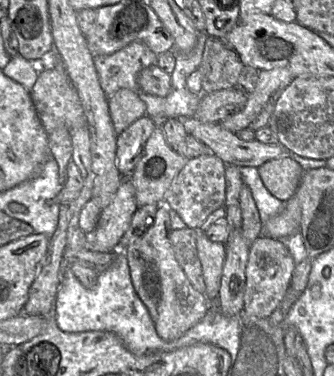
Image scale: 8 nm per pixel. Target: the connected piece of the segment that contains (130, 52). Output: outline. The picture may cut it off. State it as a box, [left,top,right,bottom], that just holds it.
[94,41,157,99]

